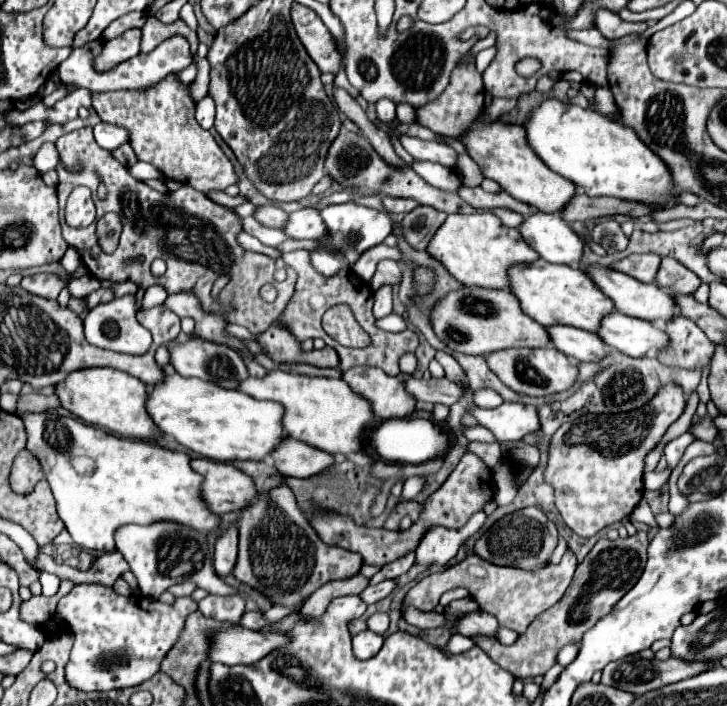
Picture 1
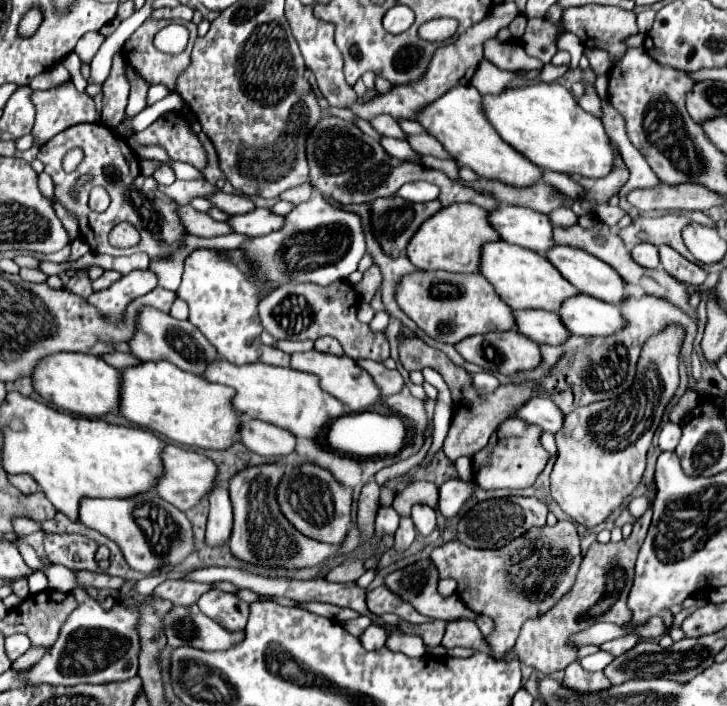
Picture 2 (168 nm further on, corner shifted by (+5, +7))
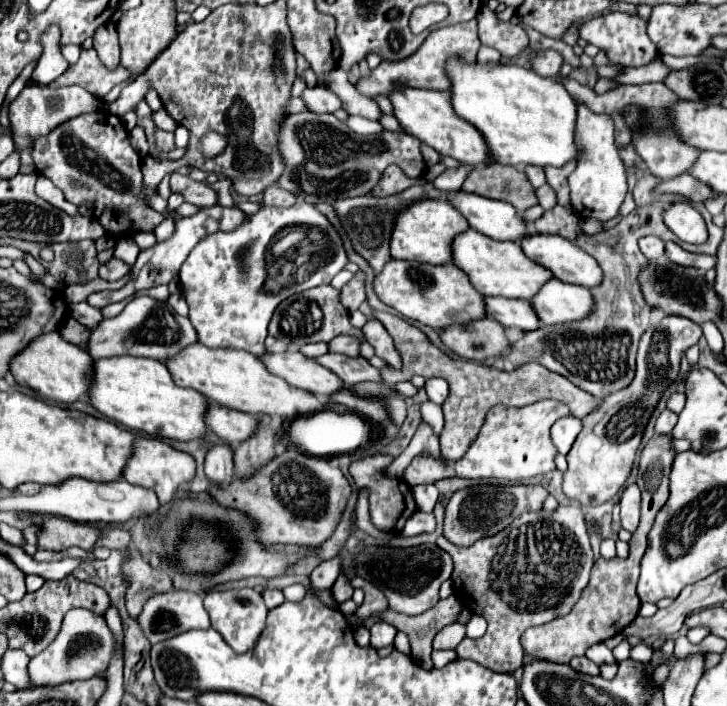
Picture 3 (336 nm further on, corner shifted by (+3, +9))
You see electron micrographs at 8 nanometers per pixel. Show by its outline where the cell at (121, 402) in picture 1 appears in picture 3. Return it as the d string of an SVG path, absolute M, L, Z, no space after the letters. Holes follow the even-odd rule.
M57 330L51 334L41 334L35 342L29 342L19 354L15 354L15 358L11 358L9 370L17 384L25 384L57 404L71 404L87 396L91 386L91 364L91 356L83 352L83 348L67 342Z

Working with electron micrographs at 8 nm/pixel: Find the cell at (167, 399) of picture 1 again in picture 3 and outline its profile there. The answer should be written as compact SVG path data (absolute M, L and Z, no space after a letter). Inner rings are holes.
M103 358L93 362L89 400L95 410L115 424L157 438L191 440L205 434L207 400L195 390L179 388L167 366L151 358Z

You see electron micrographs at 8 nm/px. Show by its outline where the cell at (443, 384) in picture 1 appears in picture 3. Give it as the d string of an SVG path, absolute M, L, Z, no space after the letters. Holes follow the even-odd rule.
M323 354L323 356L317 356L315 362L319 362L323 368L331 370L333 374L339 374L339 378L345 382L345 384L357 384L357 382L379 382L381 376L379 376L379 370L373 368L365 358L351 358L351 356L345 356L345 354Z

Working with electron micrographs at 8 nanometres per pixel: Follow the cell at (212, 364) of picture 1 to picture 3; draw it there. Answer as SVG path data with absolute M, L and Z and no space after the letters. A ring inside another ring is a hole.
M137 296L125 306L119 316L103 318L95 328L89 328L89 340L85 350L93 360L129 354L163 362L165 358L175 356L193 342L197 342L197 332L191 326L189 318L179 316L169 304L159 302L151 296Z

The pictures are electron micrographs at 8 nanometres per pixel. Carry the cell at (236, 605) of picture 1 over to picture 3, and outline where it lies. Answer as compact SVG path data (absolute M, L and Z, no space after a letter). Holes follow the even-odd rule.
M235 588L235 590L223 590L223 592L209 592L205 596L205 610L209 612L211 626L223 636L223 640L237 654L245 654L247 650L255 648L255 642L259 640L259 634L263 632L265 618L267 618L267 612L269 612L261 594L255 592L253 588Z

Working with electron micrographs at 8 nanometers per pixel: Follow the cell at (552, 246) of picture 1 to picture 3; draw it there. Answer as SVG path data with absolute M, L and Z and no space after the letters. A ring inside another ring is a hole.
M445 192L449 204L461 212L461 216L469 222L469 228L493 238L493 240L511 240L519 242L525 238L527 226L517 210L499 200L489 200L471 192Z

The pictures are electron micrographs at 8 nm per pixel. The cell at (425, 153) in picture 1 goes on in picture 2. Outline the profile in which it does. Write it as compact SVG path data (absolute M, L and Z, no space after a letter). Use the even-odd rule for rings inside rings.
M377 116L373 120L369 120L371 126L381 132L383 136L389 136L389 138L397 138L397 140L407 140L407 134L401 130L399 122L391 116Z

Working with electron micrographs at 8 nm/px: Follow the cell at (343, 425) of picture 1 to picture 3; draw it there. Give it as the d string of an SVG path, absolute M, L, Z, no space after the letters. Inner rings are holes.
M195 342L195 346L187 346L187 350L175 354L175 358L171 358L171 362L165 364L177 386L193 388L219 406L227 406L253 416L279 414L285 420L293 420L297 416L313 414L325 408L325 402L321 398L317 398L307 390L299 390L287 384L279 376L273 376L271 372L267 372L267 368L257 356L245 350L231 350L231 348L213 350L203 346L201 342Z

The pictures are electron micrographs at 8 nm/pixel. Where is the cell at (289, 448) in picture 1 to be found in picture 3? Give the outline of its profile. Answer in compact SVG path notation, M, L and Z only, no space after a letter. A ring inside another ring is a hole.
M209 404L205 412L205 424L207 424L207 430L217 434L217 438L235 446L237 442L243 442L245 438L249 438L255 432L259 422L257 422L257 416L243 414L239 410L227 410L225 406Z

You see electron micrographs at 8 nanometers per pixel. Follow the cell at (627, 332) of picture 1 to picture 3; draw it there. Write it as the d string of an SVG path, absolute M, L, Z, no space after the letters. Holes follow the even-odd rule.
M551 278L539 294L529 300L541 324L565 324L583 320L593 310L591 292L583 286L559 282Z

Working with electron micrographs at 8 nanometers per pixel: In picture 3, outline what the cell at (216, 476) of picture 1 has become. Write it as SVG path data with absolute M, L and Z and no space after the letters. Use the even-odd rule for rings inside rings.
M143 436L135 438L133 456L127 460L127 466L123 466L123 474L121 474L123 480L153 490L161 504L169 504L175 490L181 488L193 476L195 476L195 460L189 454L175 450L157 438L143 438Z

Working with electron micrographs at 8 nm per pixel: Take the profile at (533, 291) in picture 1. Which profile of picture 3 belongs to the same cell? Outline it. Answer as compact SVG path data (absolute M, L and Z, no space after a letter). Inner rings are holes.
M471 228L455 236L451 244L451 254L453 254L453 264L459 266L459 270L463 270L469 276L469 282L483 296L505 296L505 298L529 300L539 292L539 288L549 278L553 278L553 274L547 268L527 258L519 244L507 242L507 240L503 242L493 240Z

